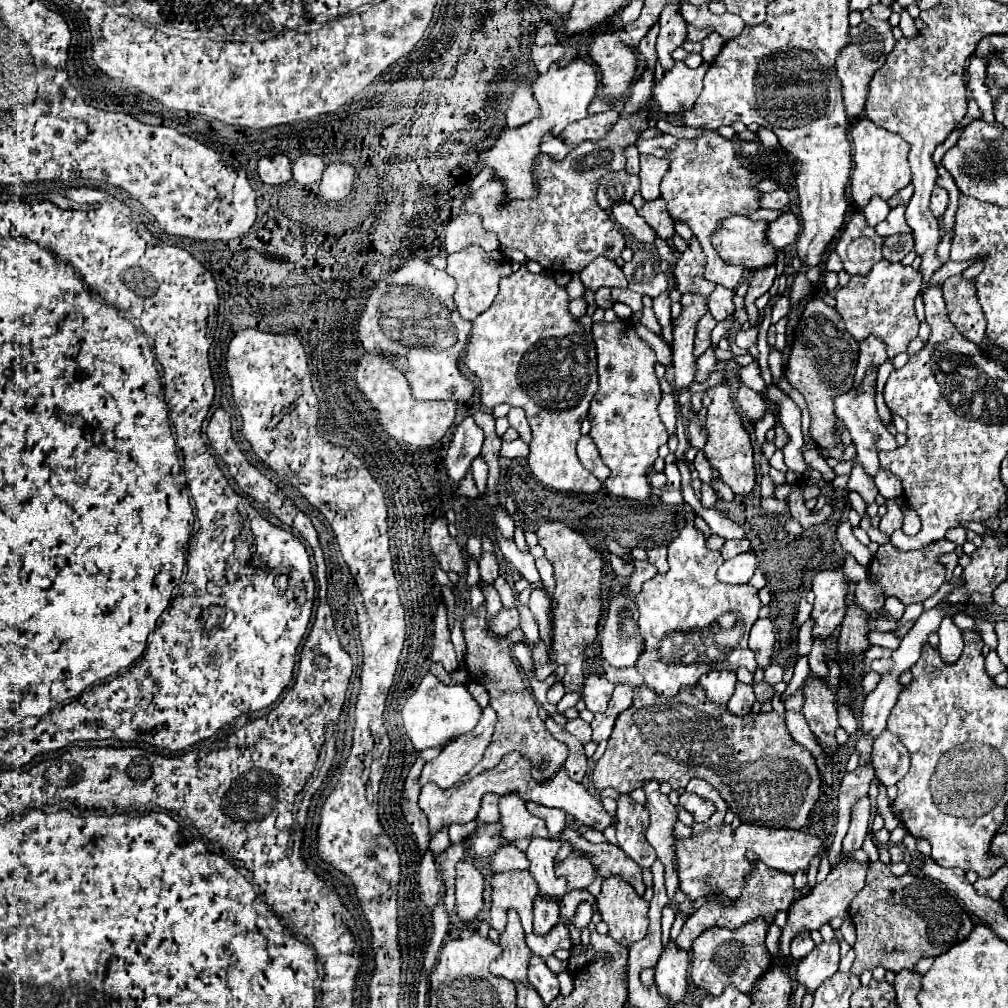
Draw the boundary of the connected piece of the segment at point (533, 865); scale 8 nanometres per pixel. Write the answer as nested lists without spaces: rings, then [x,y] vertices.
[[[533,838],[527,848],[527,860],[529,860],[529,872],[537,880],[543,894],[551,896],[565,896],[567,884],[565,880],[559,880],[553,872],[553,856],[561,848],[559,840],[545,840],[545,838]]]

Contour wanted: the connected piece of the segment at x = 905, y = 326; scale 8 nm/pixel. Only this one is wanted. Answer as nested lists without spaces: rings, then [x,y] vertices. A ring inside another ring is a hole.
[[[881,260],[867,276],[853,276],[851,282],[837,290],[837,312],[841,314],[847,332],[857,340],[865,340],[867,336],[875,334],[887,344],[889,358],[907,350],[909,340],[917,336],[919,320],[915,316],[915,298],[919,294],[921,280],[919,272],[911,266],[903,266],[901,262],[887,262]]]

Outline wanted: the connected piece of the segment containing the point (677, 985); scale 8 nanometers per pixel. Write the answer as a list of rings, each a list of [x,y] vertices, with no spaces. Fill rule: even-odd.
[[[669,940],[655,968],[655,982],[659,992],[663,992],[663,996],[667,996],[671,1004],[681,1002],[687,994],[687,966],[689,952],[677,948],[675,940]]]

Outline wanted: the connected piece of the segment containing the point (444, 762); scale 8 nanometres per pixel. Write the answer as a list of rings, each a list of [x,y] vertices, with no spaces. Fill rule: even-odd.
[[[487,706],[479,724],[471,732],[467,732],[467,736],[459,736],[459,740],[447,744],[447,748],[443,748],[443,752],[435,760],[429,760],[425,764],[419,776],[419,784],[423,786],[427,782],[433,782],[441,790],[447,790],[457,780],[461,780],[483,757],[496,721],[495,710]]]

